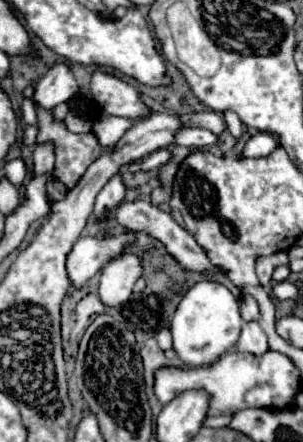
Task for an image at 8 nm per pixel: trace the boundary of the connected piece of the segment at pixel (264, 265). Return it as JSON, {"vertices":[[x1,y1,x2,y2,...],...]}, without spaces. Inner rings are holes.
{"vertices":[[281,252,277,254,271,254,271,256,261,256,257,260,257,278,259,278,259,284,261,286,267,286,271,284,271,272,277,268,277,266,283,266,285,264,285,256]]}

